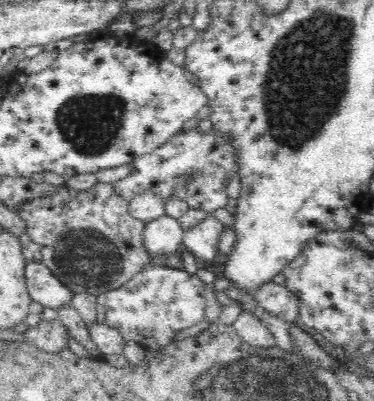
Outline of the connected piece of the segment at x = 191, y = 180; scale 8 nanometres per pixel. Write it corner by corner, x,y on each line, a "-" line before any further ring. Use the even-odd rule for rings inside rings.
195,129
181,131
155,151
132,161
131,165
135,167
132,174
112,183
114,192
127,201
147,187
152,187
155,193
165,198
174,193
185,199
191,208
205,215
211,215
231,201
226,187
228,176
236,171
235,162
212,130
205,134
199,134

